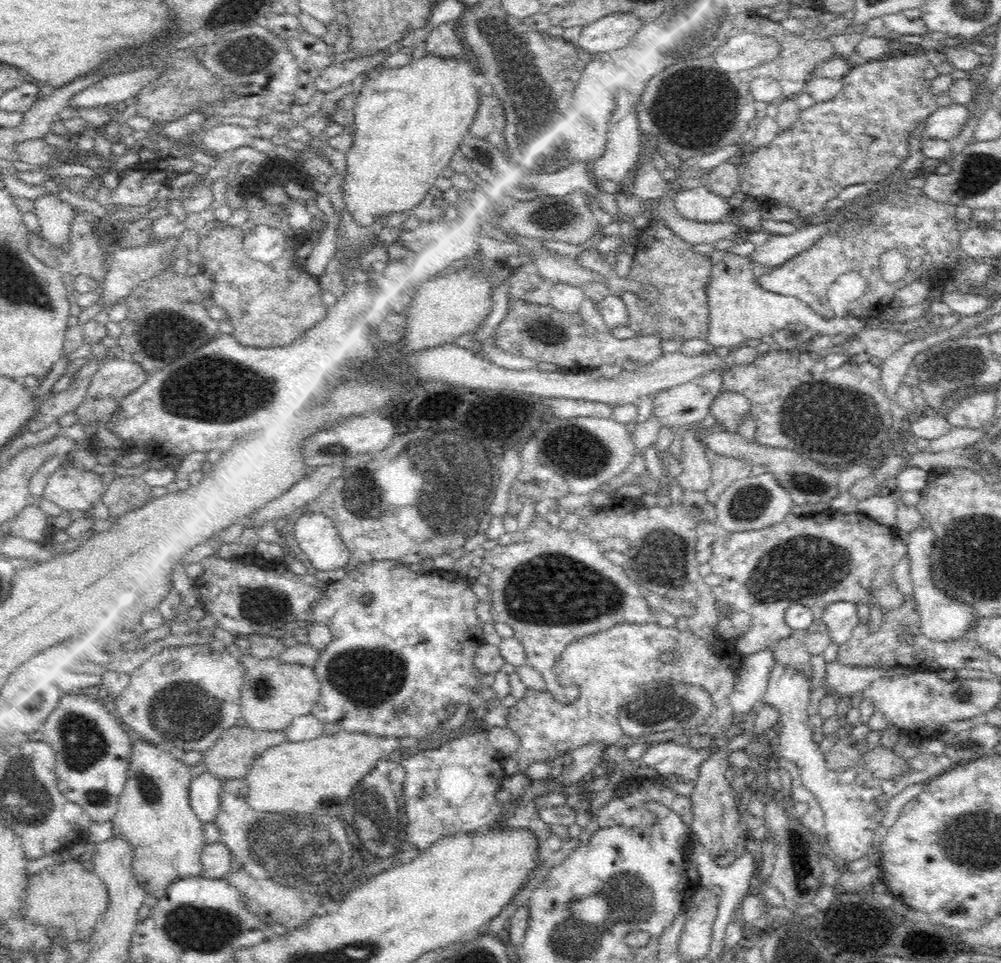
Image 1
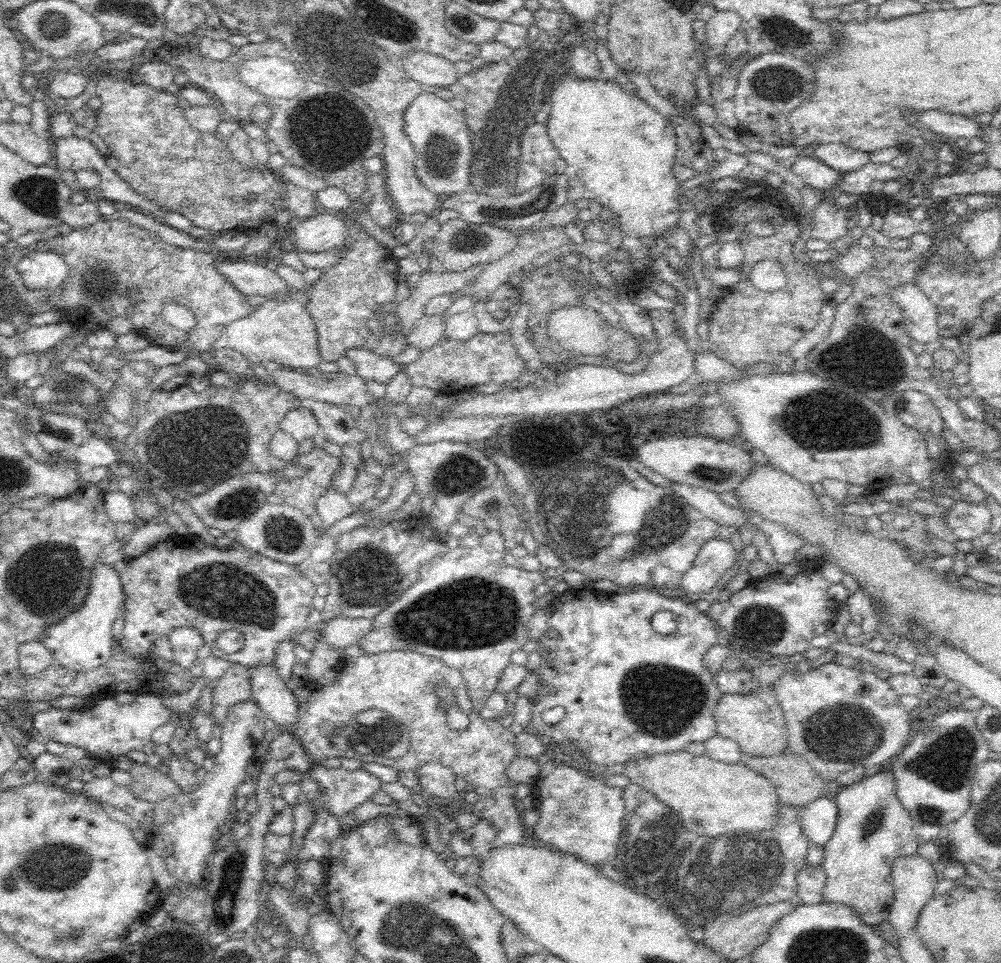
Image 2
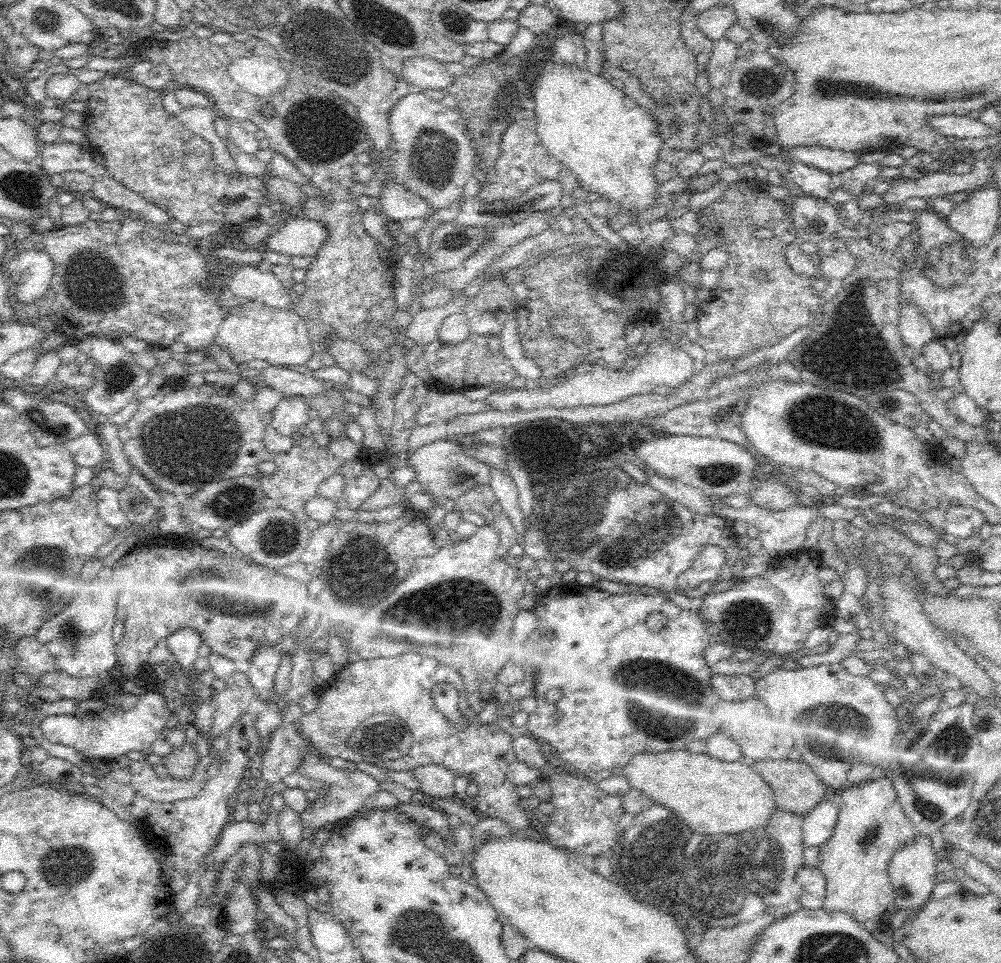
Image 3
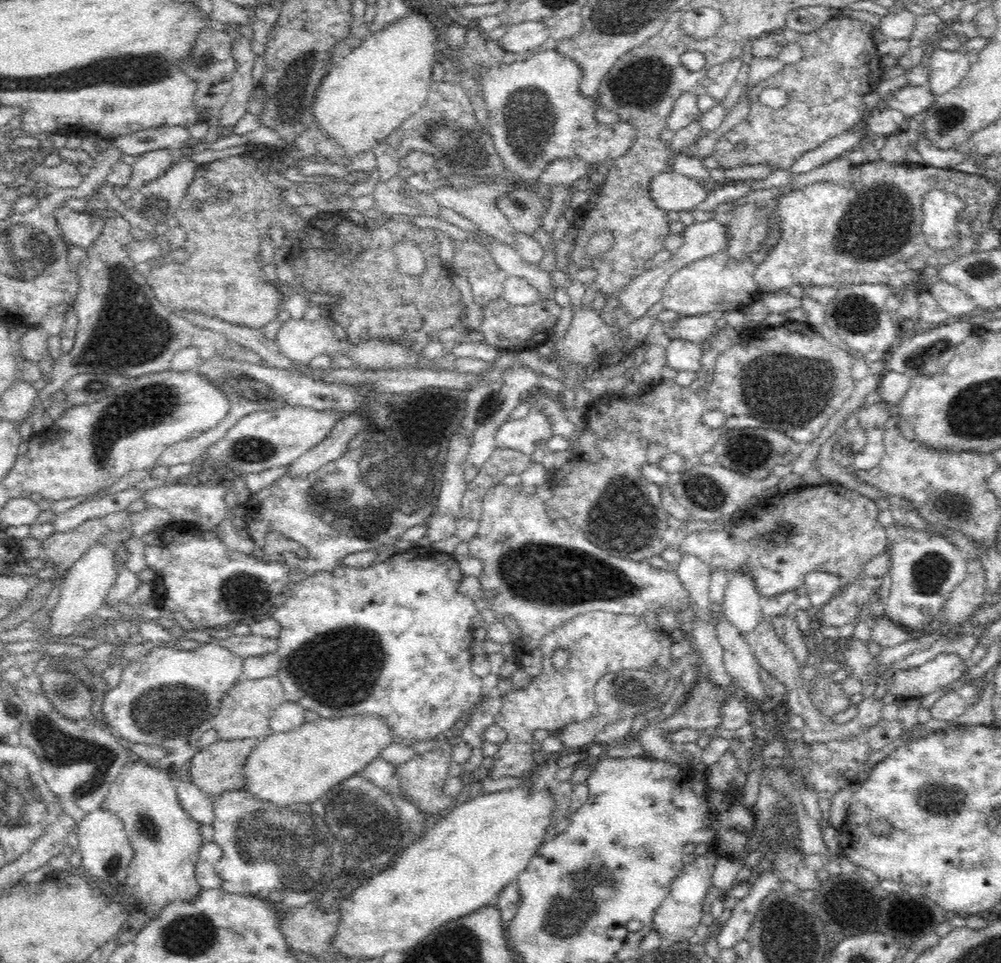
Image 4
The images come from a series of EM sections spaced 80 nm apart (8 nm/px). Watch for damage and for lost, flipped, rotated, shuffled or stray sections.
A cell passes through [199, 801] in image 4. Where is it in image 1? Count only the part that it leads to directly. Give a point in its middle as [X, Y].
[204, 789]

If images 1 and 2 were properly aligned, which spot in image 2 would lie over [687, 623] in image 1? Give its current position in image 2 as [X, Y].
[344, 648]

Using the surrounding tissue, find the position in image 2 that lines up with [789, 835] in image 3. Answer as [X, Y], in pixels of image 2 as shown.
[783, 834]

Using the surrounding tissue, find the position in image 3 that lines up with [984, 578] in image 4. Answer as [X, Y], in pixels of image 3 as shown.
[15, 645]

